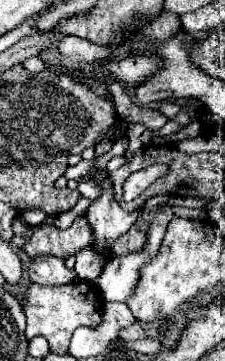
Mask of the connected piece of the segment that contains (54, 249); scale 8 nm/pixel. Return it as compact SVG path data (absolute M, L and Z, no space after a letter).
M78 216L70 228L60 230L54 224L30 226L30 236L26 236L24 252L30 258L38 256L56 256L66 260L68 256L78 254L84 248L90 248L94 242L94 232L86 216Z

